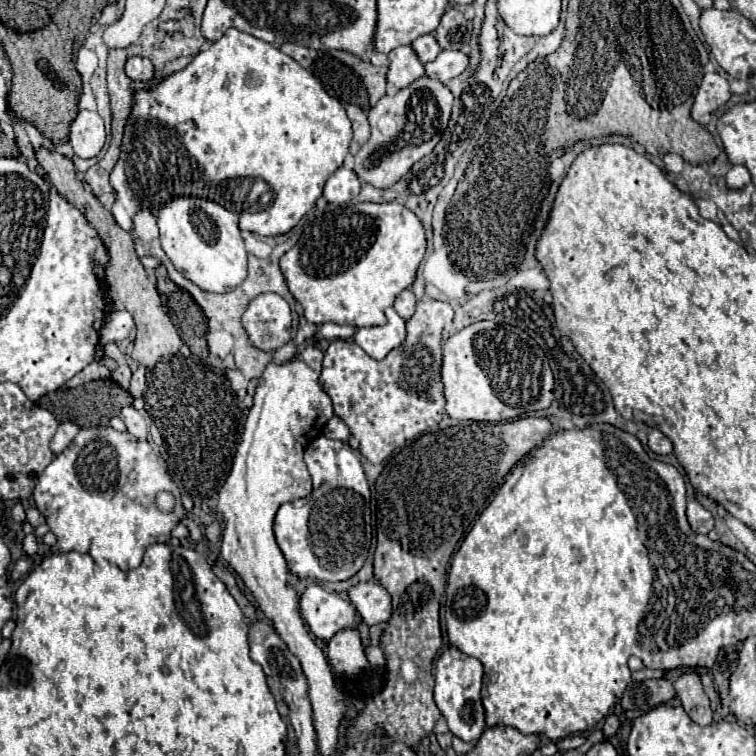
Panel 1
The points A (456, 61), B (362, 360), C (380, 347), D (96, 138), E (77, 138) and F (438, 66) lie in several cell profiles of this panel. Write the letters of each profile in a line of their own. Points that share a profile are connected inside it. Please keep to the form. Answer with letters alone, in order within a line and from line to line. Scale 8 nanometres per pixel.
A F
B
C
D E

